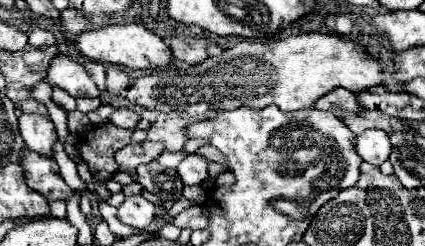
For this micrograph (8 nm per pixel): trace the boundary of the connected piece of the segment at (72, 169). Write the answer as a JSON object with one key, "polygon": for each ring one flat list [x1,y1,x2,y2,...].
{"polygon":[[57,140,53,146,54,158,59,166,59,173,66,184,79,192,86,192,87,196,95,199,95,195,86,189,85,183,80,179,77,173,76,163,64,152,63,144]]}

